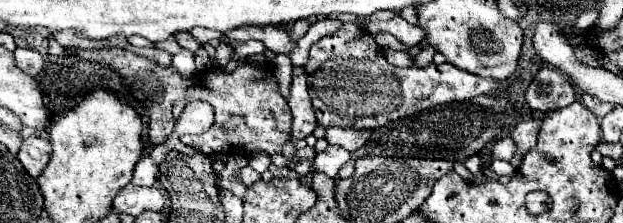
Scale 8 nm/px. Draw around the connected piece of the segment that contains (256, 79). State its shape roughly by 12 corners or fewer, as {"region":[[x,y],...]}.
{"region":[[70,49],[116,67],[162,143],[192,101],[204,155],[282,153],[292,115],[268,69],[176,69],[128,49]]}

